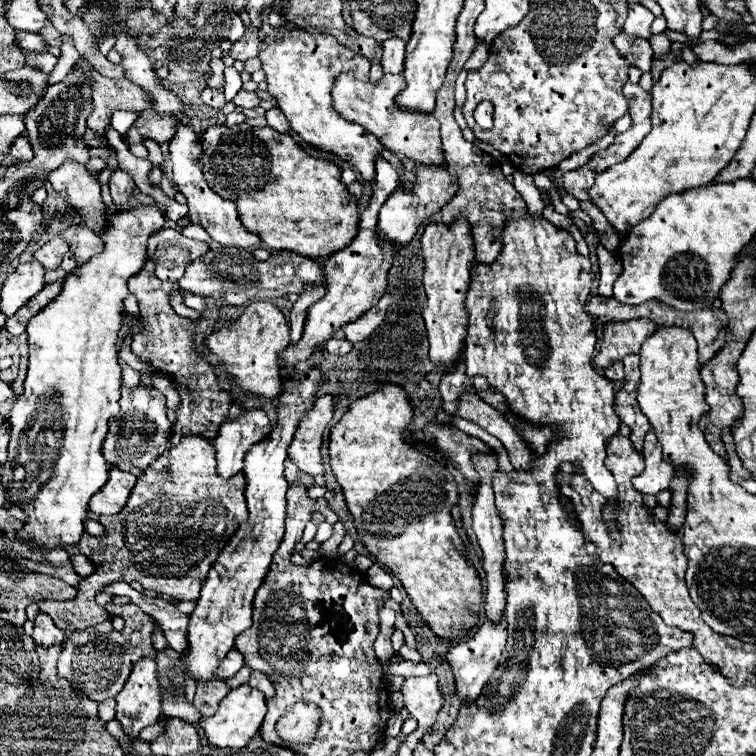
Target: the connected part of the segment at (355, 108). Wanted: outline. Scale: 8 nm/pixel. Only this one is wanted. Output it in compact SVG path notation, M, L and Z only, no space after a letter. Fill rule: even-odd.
M341 74L333 86L333 106L345 120L357 122L367 132L377 136L383 148L391 150L393 154L405 156L419 166L445 166L439 122L435 120L433 114L397 106L395 98L403 88L405 88L403 76L395 74L385 74L377 84L359 82L357 78L353 78L353 74Z

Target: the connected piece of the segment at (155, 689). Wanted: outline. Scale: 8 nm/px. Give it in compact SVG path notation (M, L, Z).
M139 660L125 688L115 698L117 714L115 720L121 722L123 732L137 738L139 732L155 724L161 714L161 686L157 680L157 668L153 660Z

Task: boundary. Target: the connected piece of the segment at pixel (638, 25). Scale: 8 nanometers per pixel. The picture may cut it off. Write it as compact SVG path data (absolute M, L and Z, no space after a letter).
M627 4L629 8L629 16L625 20L625 26L623 26L623 32L627 32L629 36L643 36L643 38L649 38L649 28L655 20L653 12L647 10L645 6L641 4Z

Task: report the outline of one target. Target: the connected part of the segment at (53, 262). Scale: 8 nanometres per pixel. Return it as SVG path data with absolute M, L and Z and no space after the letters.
M61 236L49 240L45 246L41 246L37 252L35 252L35 260L41 262L41 266L45 270L53 270L53 268L59 268L61 264L61 258L63 254L69 250L67 242L61 240Z

